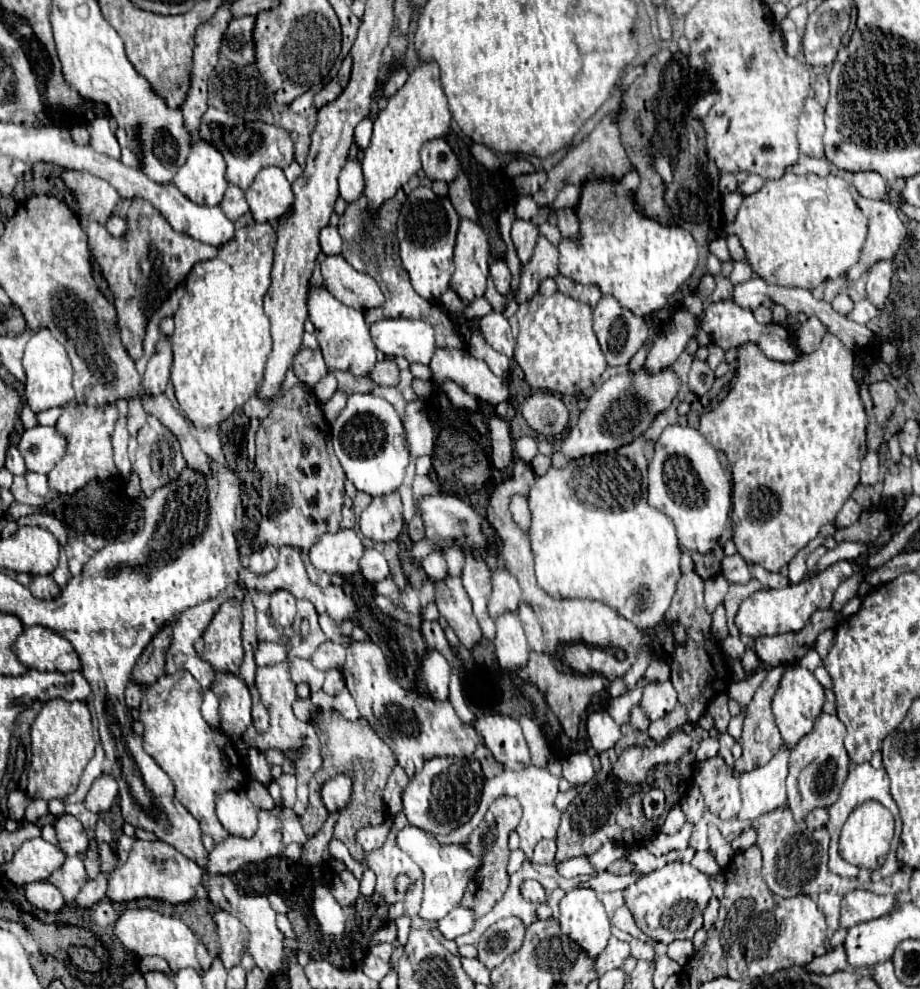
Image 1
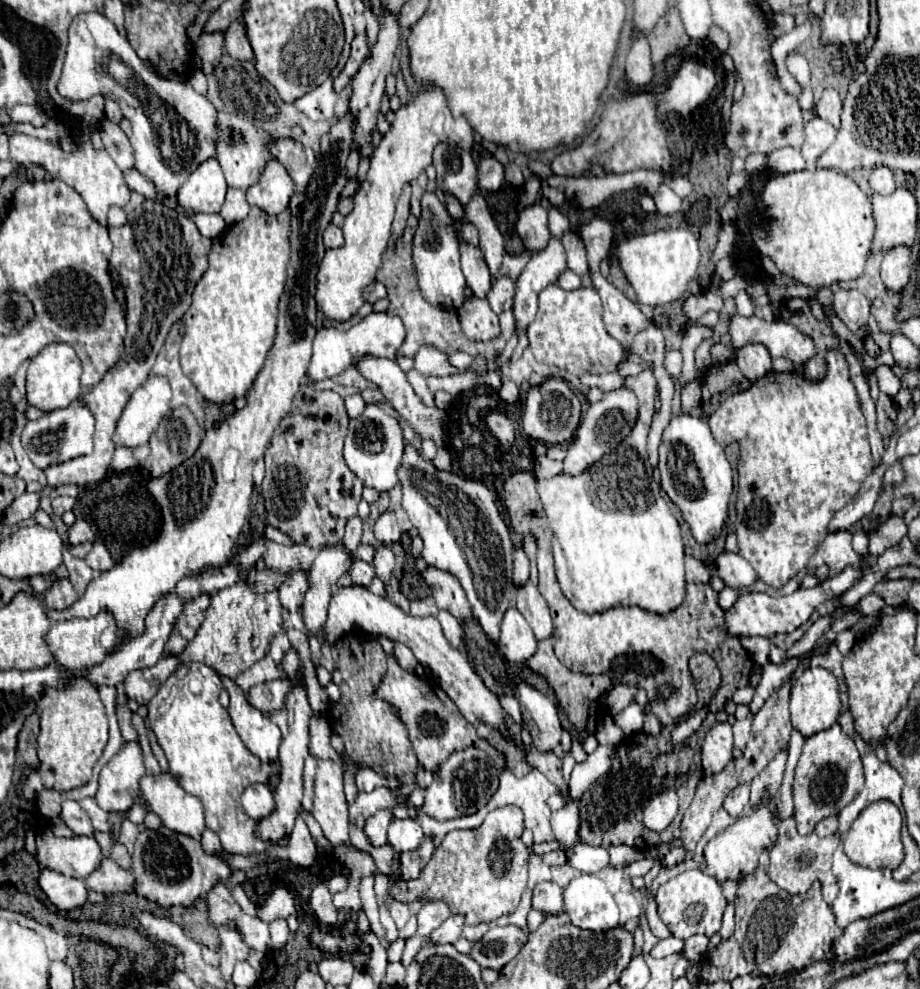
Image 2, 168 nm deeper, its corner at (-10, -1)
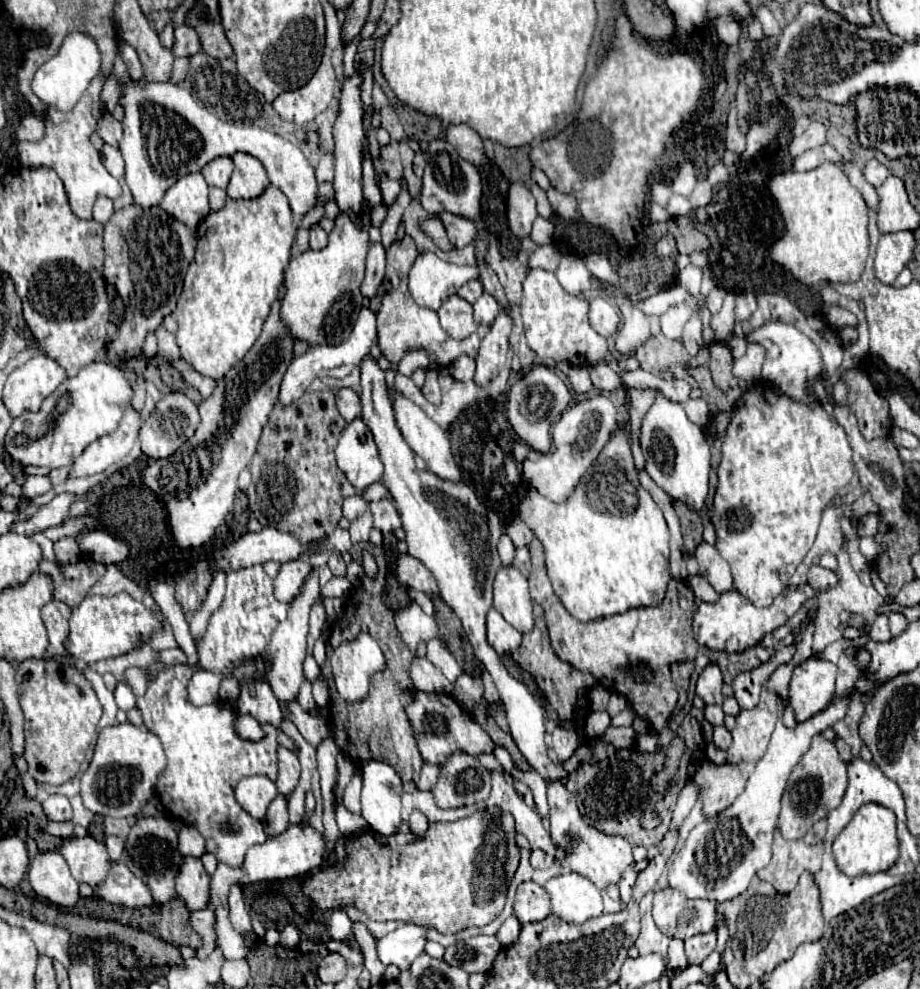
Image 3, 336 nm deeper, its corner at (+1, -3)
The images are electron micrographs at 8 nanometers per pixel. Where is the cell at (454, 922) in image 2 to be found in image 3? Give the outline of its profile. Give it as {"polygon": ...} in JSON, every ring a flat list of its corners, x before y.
{"polygon":[[403,924,387,936,379,938,377,954,379,960,387,964,395,964,399,970,407,970,413,960,423,952,425,946,425,930,417,924]]}

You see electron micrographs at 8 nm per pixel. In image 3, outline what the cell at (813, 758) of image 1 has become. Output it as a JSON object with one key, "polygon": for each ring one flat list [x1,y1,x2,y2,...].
{"polygon":[[815,736,811,740,811,748,803,754,801,762,793,768,791,778,787,782,783,800,781,800,781,814,779,814,779,830,787,840,799,840,805,832,825,814,841,804,847,786,847,764,839,758,839,752,833,742,825,740,823,736]]}

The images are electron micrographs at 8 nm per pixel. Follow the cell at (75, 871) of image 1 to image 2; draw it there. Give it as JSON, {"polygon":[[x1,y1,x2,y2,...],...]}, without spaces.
{"polygon":[[104,858,100,862,100,866,84,880,88,890,96,890,96,892,104,892,104,894,112,894,112,892,130,892,132,890,132,882,134,876,128,870,122,870,116,862,112,862,110,858]]}

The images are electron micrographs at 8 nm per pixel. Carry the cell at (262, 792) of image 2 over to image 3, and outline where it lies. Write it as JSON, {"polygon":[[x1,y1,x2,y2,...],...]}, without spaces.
{"polygon":[[261,774,243,778,235,788,235,798,241,804,241,808,259,820,265,818,265,812,275,796,277,796,277,784]]}

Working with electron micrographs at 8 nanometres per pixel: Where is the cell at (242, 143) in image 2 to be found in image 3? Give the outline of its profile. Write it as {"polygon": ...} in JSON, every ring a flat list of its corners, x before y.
{"polygon":[[215,158,213,162,209,162,201,174,205,178,205,182,209,186,217,186,217,188,225,188,229,184,229,178,231,178,231,172,233,172,233,162,231,158]]}

